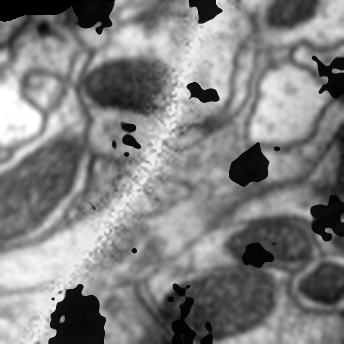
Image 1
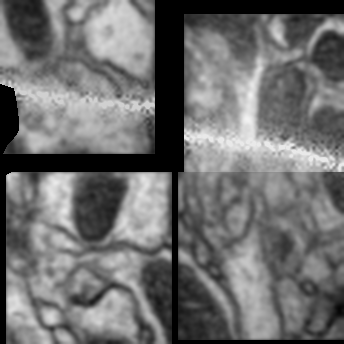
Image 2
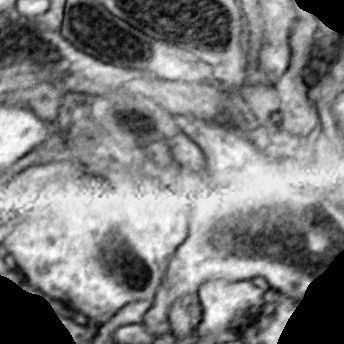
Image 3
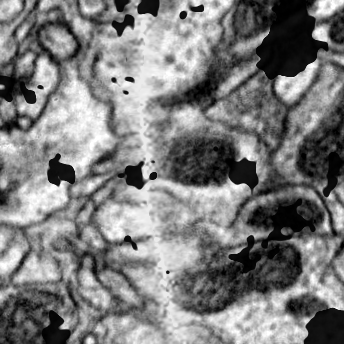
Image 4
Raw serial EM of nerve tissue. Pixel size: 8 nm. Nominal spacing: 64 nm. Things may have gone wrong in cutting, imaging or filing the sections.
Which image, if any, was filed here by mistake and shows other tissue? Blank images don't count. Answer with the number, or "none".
none

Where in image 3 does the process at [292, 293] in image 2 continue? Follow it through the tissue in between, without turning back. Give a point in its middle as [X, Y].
[281, 142]

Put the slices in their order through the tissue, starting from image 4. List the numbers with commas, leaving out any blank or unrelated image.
4, 3, 2, 1

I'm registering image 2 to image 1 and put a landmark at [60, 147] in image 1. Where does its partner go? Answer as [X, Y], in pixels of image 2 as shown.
[148, 275]

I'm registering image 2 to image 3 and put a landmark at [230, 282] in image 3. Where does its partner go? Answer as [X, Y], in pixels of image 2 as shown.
[131, 312]

